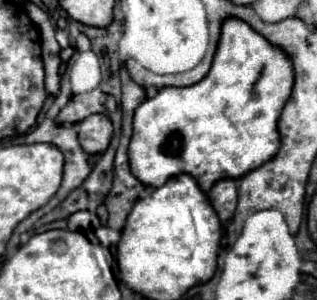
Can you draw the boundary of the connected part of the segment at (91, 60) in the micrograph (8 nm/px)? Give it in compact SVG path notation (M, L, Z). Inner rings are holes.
M94 51L80 53L70 71L72 93L92 91L98 83L100 83L100 63L98 63L96 53Z

